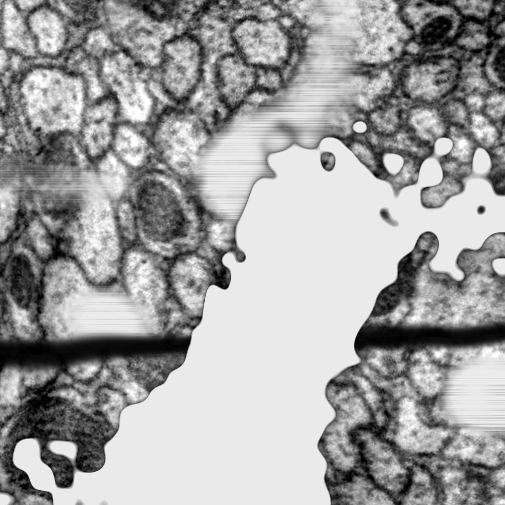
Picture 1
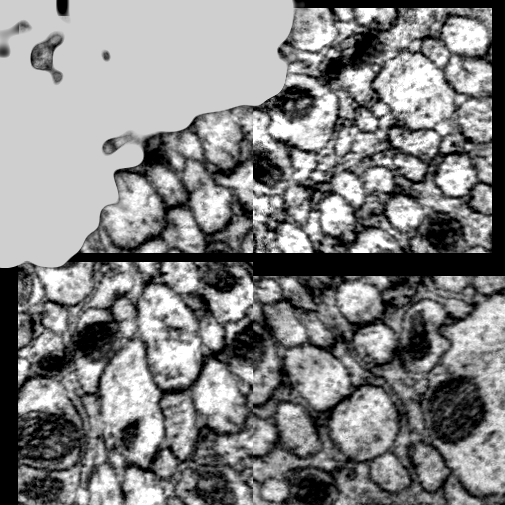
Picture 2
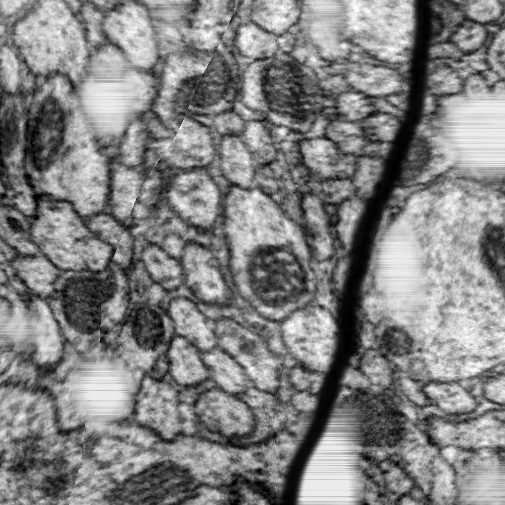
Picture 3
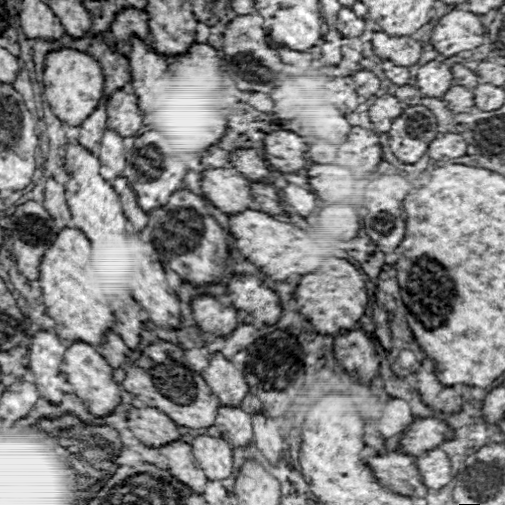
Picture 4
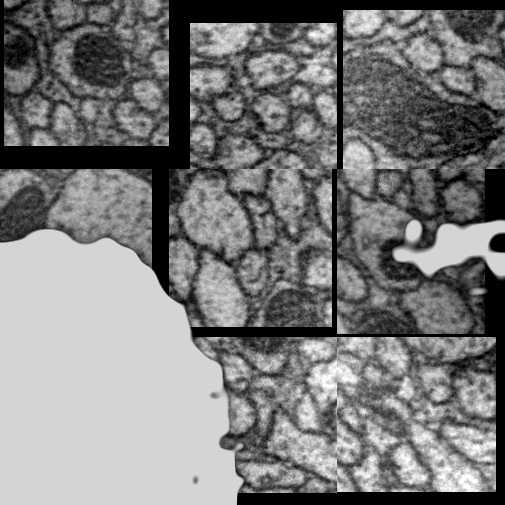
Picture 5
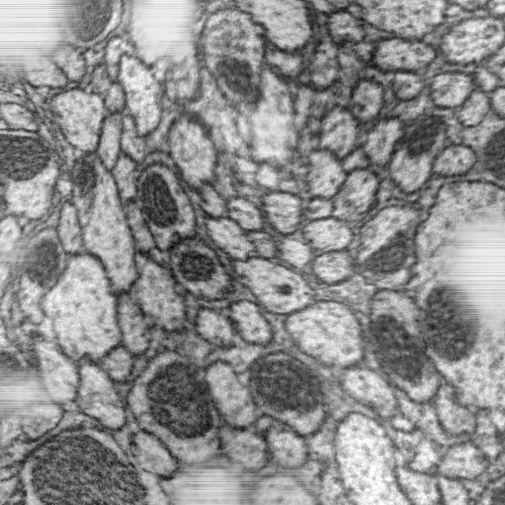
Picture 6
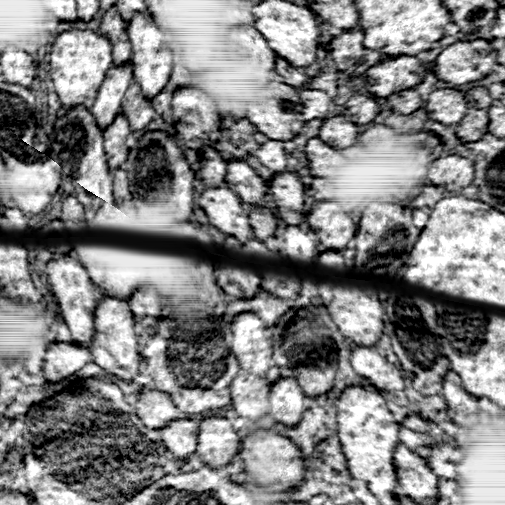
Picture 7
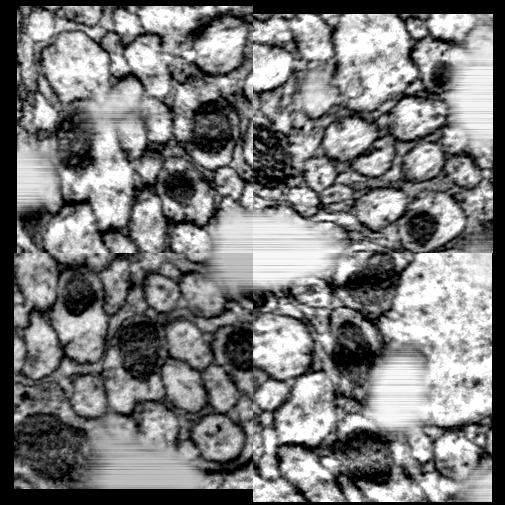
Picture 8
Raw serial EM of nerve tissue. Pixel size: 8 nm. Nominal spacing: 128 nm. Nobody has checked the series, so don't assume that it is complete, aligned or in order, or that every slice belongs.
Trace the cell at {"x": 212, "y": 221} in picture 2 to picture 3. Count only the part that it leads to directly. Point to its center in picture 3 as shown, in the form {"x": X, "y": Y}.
{"x": 130, "y": 29}

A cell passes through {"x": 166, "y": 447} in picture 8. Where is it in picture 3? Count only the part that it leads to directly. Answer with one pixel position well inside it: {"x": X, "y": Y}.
{"x": 157, "y": 404}

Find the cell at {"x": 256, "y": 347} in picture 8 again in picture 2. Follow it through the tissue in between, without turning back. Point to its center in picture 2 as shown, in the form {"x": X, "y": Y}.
{"x": 366, "y": 425}

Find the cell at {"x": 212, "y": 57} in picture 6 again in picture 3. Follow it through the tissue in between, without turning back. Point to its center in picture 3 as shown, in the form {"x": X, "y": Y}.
{"x": 250, "y": 40}

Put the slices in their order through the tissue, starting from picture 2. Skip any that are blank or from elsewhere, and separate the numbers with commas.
2, 4, 6, 7, 1, 5, 8, 3

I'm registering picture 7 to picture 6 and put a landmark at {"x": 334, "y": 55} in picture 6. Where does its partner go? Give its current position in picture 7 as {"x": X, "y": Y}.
{"x": 339, "y": 78}

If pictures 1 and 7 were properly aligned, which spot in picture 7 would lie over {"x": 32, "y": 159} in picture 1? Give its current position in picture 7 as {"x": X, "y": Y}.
{"x": 45, "y": 111}

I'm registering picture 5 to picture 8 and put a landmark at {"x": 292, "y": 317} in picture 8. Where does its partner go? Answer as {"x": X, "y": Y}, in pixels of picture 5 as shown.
{"x": 444, "y": 282}

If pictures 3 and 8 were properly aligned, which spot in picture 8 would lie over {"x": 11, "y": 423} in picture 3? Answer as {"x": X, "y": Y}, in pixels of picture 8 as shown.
{"x": 24, "y": 394}

